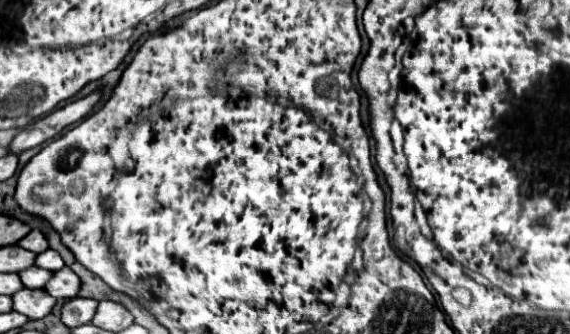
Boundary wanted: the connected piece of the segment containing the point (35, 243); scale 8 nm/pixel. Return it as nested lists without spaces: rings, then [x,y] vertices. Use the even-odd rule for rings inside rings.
[[[34,229],[30,235],[26,235],[26,239],[22,239],[22,243],[20,243],[24,249],[30,249],[30,251],[34,251],[34,253],[40,253],[40,251],[46,251],[50,245],[48,245],[48,239],[46,239],[46,235],[42,233],[42,231],[38,231],[38,229]]]

